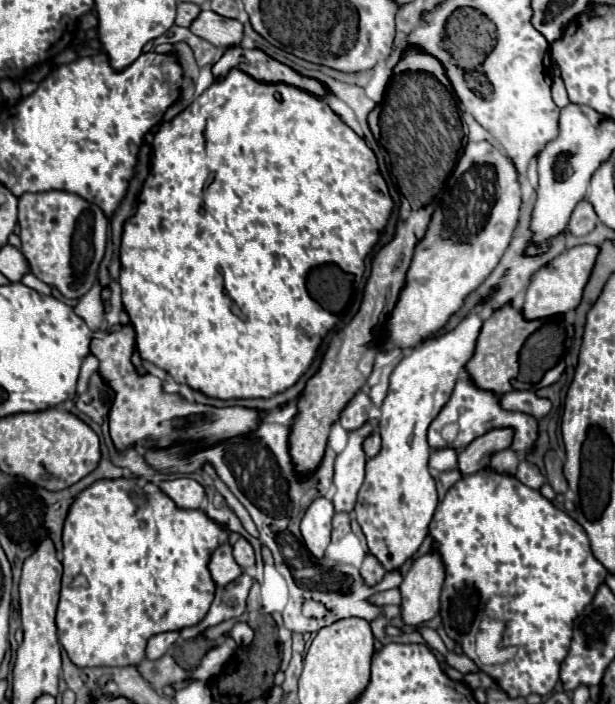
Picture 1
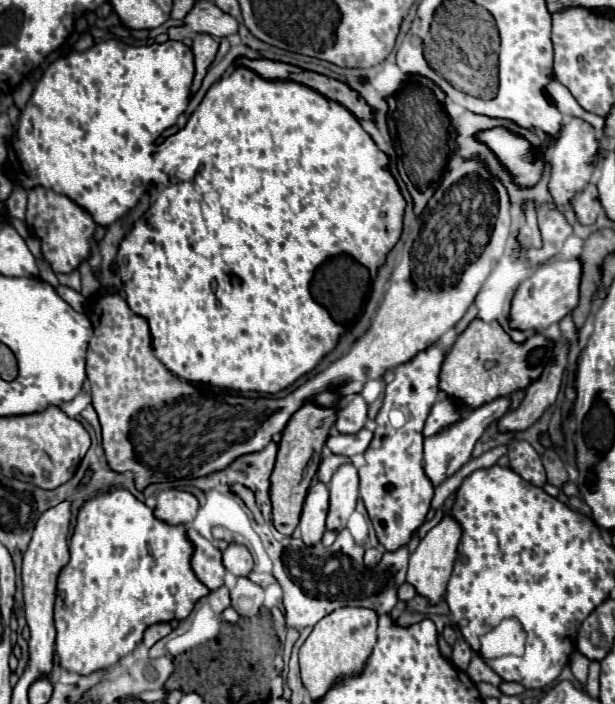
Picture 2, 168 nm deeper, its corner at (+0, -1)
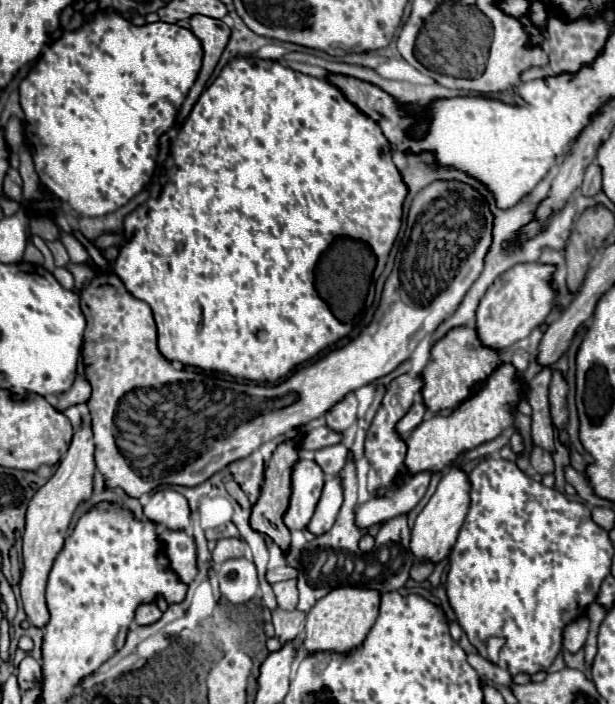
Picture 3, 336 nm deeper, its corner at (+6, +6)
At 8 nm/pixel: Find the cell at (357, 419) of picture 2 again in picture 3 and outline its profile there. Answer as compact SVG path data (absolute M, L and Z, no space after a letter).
M349 392L343 400L339 400L327 414L325 414L327 426L335 432L345 432L355 420L357 420L357 398L353 392Z

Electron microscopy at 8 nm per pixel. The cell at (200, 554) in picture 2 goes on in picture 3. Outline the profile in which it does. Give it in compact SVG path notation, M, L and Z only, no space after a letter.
M161 530L159 536L165 542L165 550L173 570L183 582L191 584L199 574L195 538L189 536L185 530Z

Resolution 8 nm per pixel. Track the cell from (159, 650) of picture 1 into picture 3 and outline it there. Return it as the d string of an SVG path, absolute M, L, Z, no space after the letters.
M155 602L141 604L137 608L137 614L135 614L135 624L137 626L149 626L149 624L155 624L159 618L161 618L161 610L157 608Z

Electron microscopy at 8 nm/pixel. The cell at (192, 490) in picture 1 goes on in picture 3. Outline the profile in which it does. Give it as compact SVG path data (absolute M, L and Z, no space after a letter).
M171 488L151 494L143 512L151 522L163 524L169 530L185 530L189 526L191 516L191 508L185 496Z

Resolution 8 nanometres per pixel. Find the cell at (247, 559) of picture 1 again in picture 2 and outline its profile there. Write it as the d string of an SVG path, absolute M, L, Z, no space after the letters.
M233 543L223 551L223 567L235 577L249 575L253 571L253 557L245 545Z

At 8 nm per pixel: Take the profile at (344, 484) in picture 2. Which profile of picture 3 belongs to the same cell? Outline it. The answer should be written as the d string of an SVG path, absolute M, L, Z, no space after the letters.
M331 478L323 486L321 500L317 504L317 510L313 514L313 520L309 522L309 528L313 534L325 534L335 524L335 518L339 514L339 508L343 504L343 484L341 478Z

